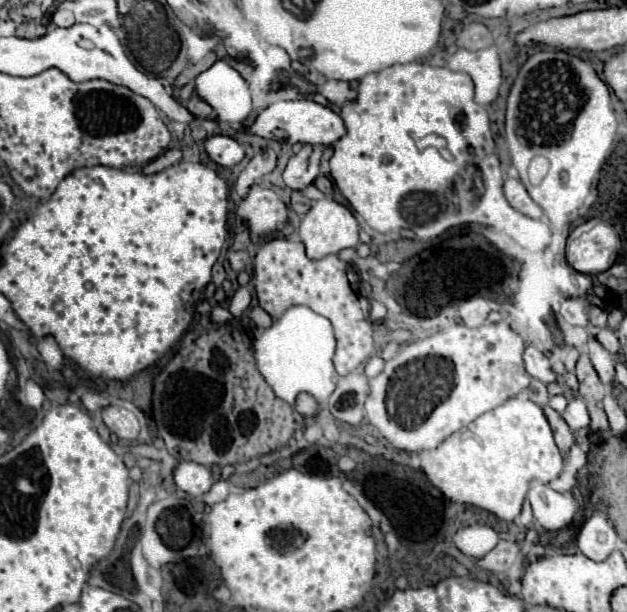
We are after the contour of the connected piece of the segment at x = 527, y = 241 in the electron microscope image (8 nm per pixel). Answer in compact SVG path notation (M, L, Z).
M526 217L526 219L520 219L518 235L512 237L512 239L522 243L522 247L526 247L530 251L542 251L542 249L548 247L550 237L552 237L552 231L546 223Z

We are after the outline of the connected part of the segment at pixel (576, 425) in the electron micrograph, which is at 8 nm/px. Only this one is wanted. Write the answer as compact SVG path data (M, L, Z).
M574 397L566 409L560 413L560 417L568 423L568 427L572 431L578 431L582 427L588 427L590 425L590 415L588 415L588 409L584 405L584 401L580 397Z

